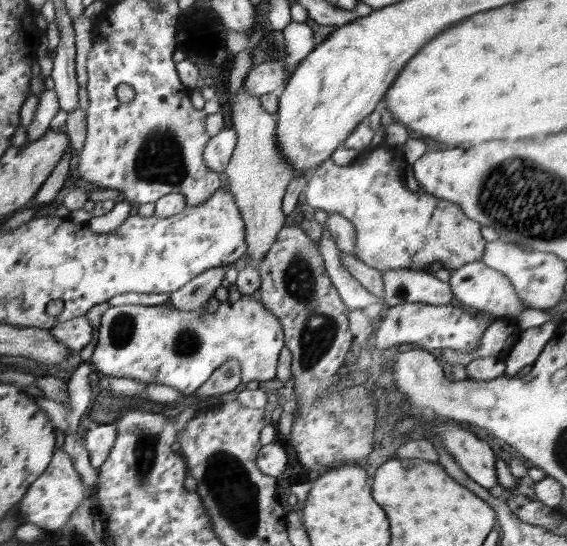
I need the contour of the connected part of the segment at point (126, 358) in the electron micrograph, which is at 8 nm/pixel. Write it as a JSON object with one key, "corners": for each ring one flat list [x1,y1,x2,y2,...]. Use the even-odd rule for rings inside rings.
{"corners":[[234,295,229,300,220,302,219,309,216,313,208,313,207,311,196,312,195,310,182,310,174,308,169,302,164,302,156,306,142,306,134,304,126,304,122,306,109,307,101,316,100,327,98,328,98,341,91,356,91,364,95,365,95,369,103,378,132,378,141,382,158,382,158,384,166,384,180,390,183,395,193,395,198,388,206,382,206,380,214,374,214,370,218,370,222,364,226,364,227,360,236,359,241,368,241,383,248,386,251,381,266,382,274,381,276,377,276,368,280,351,285,346,283,328,277,316,274,316,268,308,262,304,262,301,253,295]]}

